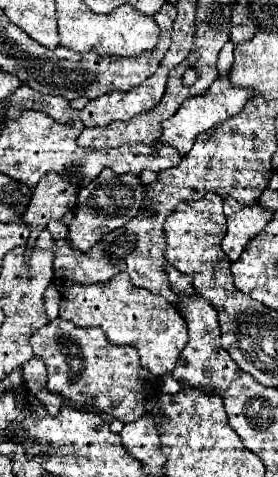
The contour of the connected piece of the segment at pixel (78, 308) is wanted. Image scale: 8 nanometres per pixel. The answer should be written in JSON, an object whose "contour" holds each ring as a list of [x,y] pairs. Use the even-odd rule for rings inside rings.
{"contour":[[[120,272],[108,282],[76,284],[62,294],[60,314],[62,320],[70,320],[76,326],[98,326],[104,330],[112,344],[132,344],[138,348],[140,364],[154,376],[170,374],[182,348],[188,342],[188,330],[184,318],[162,296],[144,288],[136,288],[130,278]]]}

